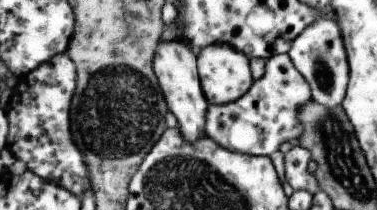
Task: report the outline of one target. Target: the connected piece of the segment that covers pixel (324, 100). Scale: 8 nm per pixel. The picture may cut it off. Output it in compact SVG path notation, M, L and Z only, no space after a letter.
M319 19L309 25L288 50L293 64L309 83L312 99L329 108L342 104L350 77L348 56L344 40L336 20Z

